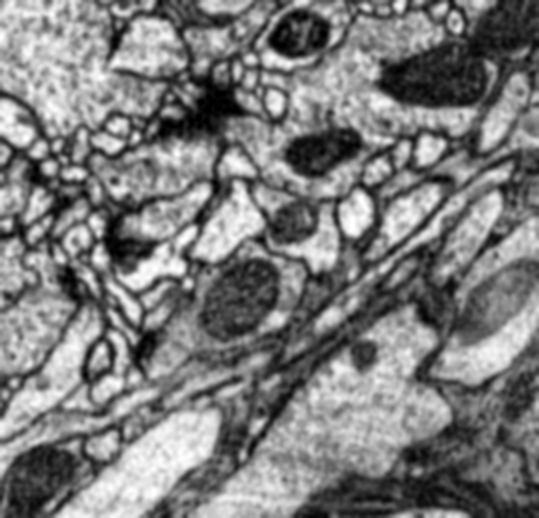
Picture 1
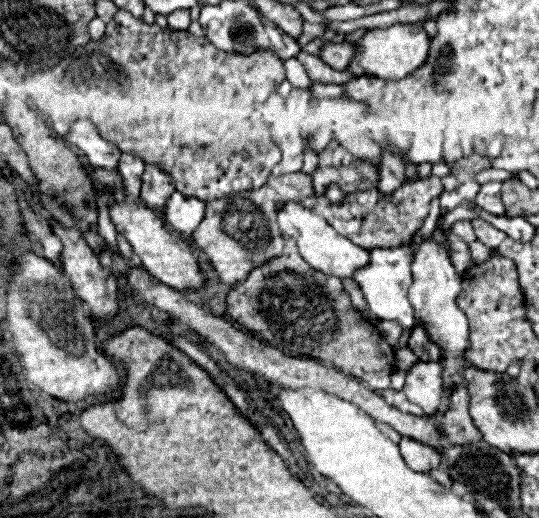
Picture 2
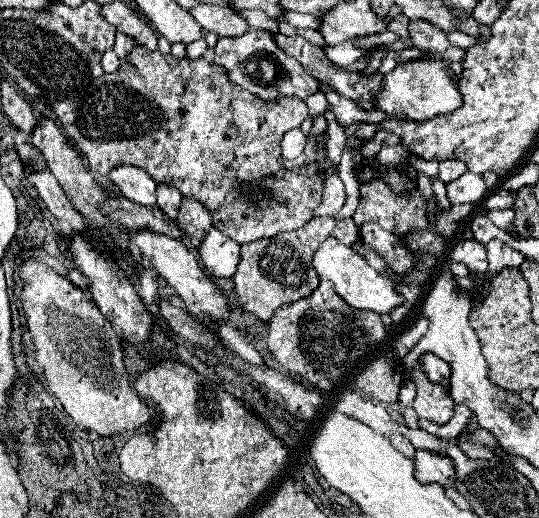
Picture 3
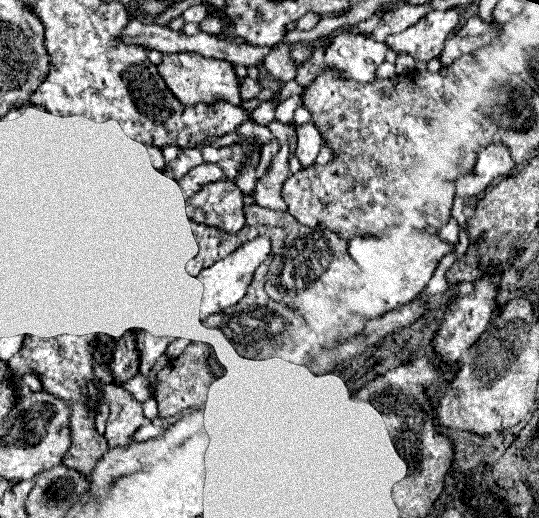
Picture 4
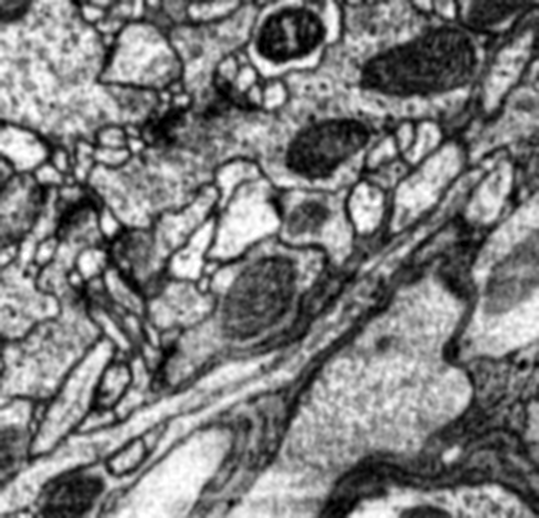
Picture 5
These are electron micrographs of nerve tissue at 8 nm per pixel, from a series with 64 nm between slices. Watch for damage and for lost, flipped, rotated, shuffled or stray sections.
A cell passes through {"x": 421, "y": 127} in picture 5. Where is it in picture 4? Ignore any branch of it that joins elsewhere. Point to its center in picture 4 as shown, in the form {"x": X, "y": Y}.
{"x": 496, "y": 162}

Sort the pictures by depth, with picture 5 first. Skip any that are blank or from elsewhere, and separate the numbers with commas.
5, 1, 3, 2, 4

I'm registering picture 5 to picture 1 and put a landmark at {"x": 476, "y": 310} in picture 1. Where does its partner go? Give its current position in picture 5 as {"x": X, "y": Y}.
{"x": 490, "y": 292}

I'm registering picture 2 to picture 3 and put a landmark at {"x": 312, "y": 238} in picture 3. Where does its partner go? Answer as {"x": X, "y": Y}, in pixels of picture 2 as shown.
{"x": 270, "y": 197}

